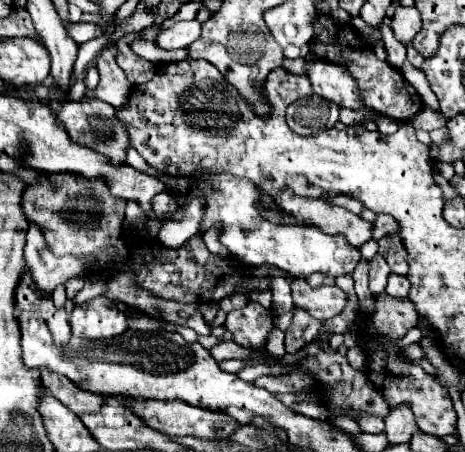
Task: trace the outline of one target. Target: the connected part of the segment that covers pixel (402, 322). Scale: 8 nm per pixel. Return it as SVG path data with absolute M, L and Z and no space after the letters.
M387 294L377 298L377 306L371 316L377 332L391 340L405 336L407 330L417 326L417 318L419 316L415 316L415 310L407 304L407 298L391 298Z

